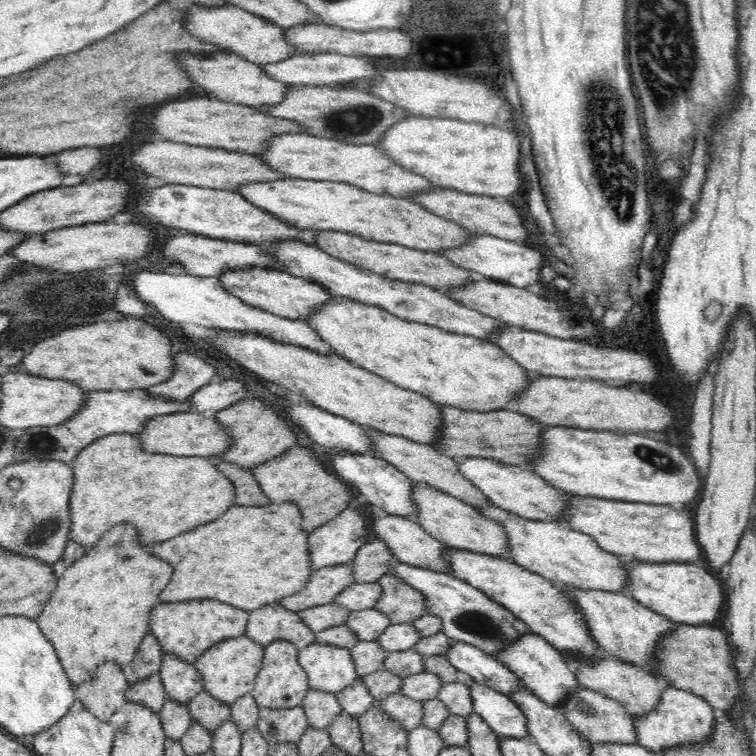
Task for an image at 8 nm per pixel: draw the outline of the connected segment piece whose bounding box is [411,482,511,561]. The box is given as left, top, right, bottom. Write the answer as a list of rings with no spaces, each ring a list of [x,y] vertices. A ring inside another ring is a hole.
[[[414,482],[412,501],[416,505],[416,514],[411,517],[412,520],[416,520],[428,534],[431,534],[440,542],[452,548],[495,556],[496,558],[505,558],[510,561],[511,553],[506,529],[498,522],[484,517],[475,507],[441,490],[436,490],[429,484],[420,482]]]

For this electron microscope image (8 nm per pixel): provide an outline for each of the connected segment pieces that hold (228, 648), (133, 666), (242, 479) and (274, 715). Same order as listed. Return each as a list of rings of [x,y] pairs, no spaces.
[[[244,634],[220,641],[217,645],[206,649],[204,654],[195,660],[194,665],[202,675],[204,690],[212,697],[230,705],[237,698],[252,692],[264,654],[265,646],[259,645]]]
[[[154,635],[145,636],[136,651],[134,660],[122,667],[129,686],[137,683],[140,679],[158,673],[164,655],[158,639]]]
[[[220,461],[216,463],[218,471],[225,474],[226,477],[234,483],[236,489],[236,498],[234,498],[234,505],[236,506],[266,506],[270,504],[268,498],[258,481],[254,479],[254,475],[250,473],[250,468],[241,467],[230,462]]]
[[[301,706],[289,709],[259,709],[256,729],[272,743],[297,743],[309,727]]]

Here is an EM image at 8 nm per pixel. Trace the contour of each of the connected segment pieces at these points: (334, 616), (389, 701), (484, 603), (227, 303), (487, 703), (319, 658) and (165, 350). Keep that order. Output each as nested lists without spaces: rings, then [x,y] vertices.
[[[326,603],[298,611],[302,621],[314,632],[345,624],[351,610],[338,603]]]
[[[399,691],[390,694],[388,698],[378,701],[378,703],[390,717],[396,719],[407,731],[421,725],[422,716],[424,716],[423,701],[414,700]]]
[[[394,560],[390,564],[388,574],[396,575],[398,579],[402,579],[408,585],[413,586],[414,589],[418,589],[420,593],[424,593],[424,597],[426,597],[424,610],[442,619],[441,631],[443,633],[446,633],[455,641],[476,646],[478,650],[490,656],[495,657],[494,654],[508,648],[514,640],[518,640],[520,636],[531,632],[528,625],[506,607],[490,600],[486,593],[452,574],[402,564],[398,560]]]
[[[140,270],[134,276],[131,287],[138,298],[151,305],[161,316],[180,324],[197,324],[204,328],[237,330],[237,332],[256,332],[274,342],[304,347],[320,354],[336,354],[314,331],[314,327],[308,325],[304,319],[282,318],[266,310],[249,306],[227,292],[219,282],[219,278],[193,276],[181,270],[174,272]]]
[[[480,682],[469,685],[474,713],[479,714],[499,736],[528,738],[526,715],[510,697],[484,686]]]
[[[314,642],[299,652],[298,662],[308,675],[311,689],[336,694],[340,690],[345,689],[346,686],[350,686],[358,678],[350,649],[342,648],[341,646]]]
[[[132,318],[64,330],[36,344],[18,366],[19,372],[64,379],[78,384],[86,392],[146,389],[163,383],[174,374],[174,353],[164,332],[142,319]]]

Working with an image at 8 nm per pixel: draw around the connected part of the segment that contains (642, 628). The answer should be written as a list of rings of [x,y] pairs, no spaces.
[[[567,587],[564,590],[566,593],[570,593],[574,603],[578,605],[578,609],[584,613],[584,619],[588,625],[586,629],[590,631],[590,635],[594,637],[601,650],[607,655],[629,662],[634,666],[644,669],[650,668],[648,664],[654,656],[658,640],[676,630],[677,623],[654,612],[628,594]]]

